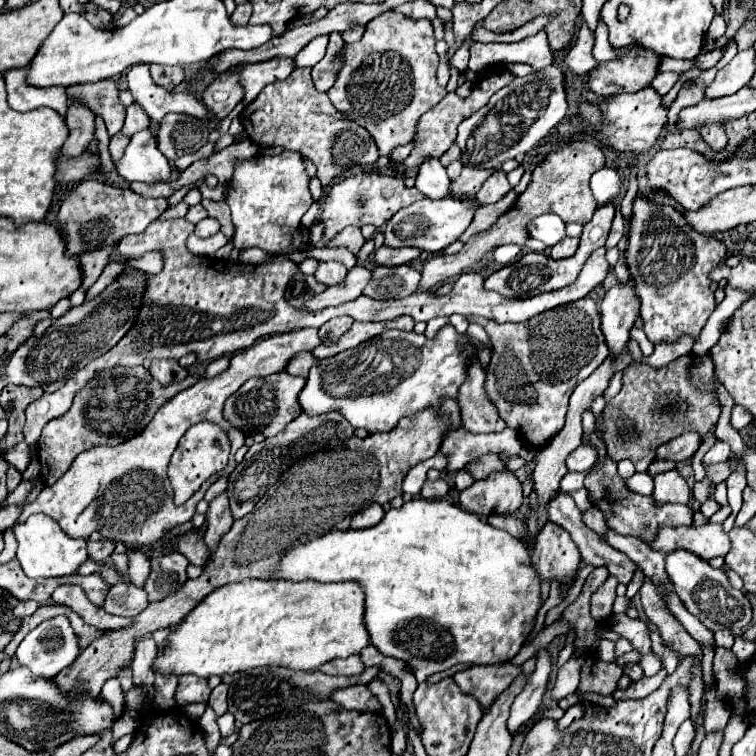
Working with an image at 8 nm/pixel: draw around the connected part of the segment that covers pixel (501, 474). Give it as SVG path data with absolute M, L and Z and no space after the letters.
M509 468L491 472L485 480L473 482L459 496L465 510L473 514L513 514L523 500L521 482Z

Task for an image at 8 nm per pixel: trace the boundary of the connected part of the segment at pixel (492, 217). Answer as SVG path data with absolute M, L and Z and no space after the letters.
M509 192L509 194L507 194L505 198L501 198L499 202L493 202L493 204L489 204L489 206L479 206L479 210L475 212L473 222L469 224L467 232L463 232L463 236L461 236L459 240L461 240L461 242L467 242L473 234L491 228L491 224L497 222L497 218L499 218L503 212L507 212L507 210L511 208L511 202L513 202L515 198L517 198L517 194Z

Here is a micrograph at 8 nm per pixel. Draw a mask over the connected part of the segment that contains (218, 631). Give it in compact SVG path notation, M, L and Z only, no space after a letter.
M259 580L221 586L211 592L189 616L171 632L165 654L155 658L153 668L163 674L197 674L209 678L211 674L235 674L257 666L285 666L289 670L317 670L325 662L359 654L369 644L365 626L365 592L359 582L317 582L317 580Z

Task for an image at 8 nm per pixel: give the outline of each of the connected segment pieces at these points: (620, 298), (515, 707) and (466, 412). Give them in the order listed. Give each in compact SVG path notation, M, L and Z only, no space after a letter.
M613 286L601 302L601 330L609 358L619 358L629 340L629 328L639 314L639 300L631 286Z
M543 648L537 654L537 668L535 668L529 684L525 684L523 692L511 704L511 716L507 720L507 730L511 734L515 730L519 730L537 712L543 692L545 692L545 686L549 682L549 674L551 674L551 656Z
M473 364L469 368L469 378L461 386L461 418L465 428L473 434L489 434L489 432L503 432L507 424L501 420L495 404L489 400L485 388L485 372L481 364Z

